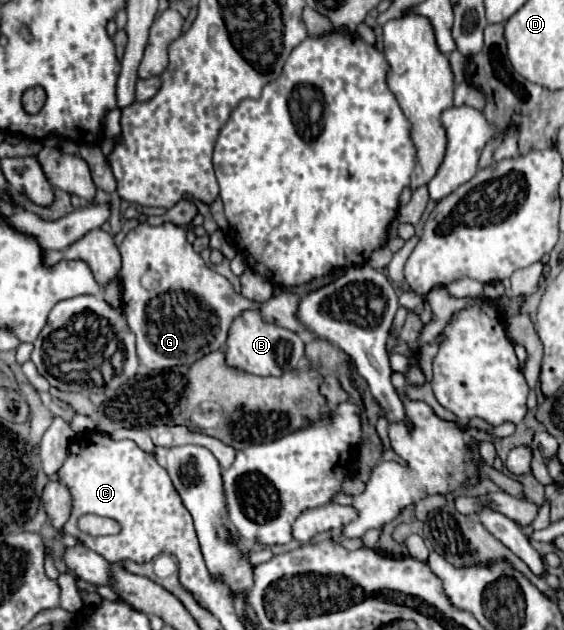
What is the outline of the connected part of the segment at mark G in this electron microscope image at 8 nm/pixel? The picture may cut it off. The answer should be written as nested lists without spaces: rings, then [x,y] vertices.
[[[141,223],[125,235],[123,243],[119,245],[119,253],[123,259],[121,309],[127,317],[131,331],[137,335],[139,363],[147,369],[171,369],[177,365],[191,365],[197,359],[201,359],[203,355],[217,351],[225,343],[233,319],[237,315],[241,315],[245,309],[261,309],[263,319],[269,323],[291,329],[295,333],[303,333],[303,331],[311,333],[299,321],[299,317],[295,317],[297,307],[299,307],[297,295],[293,295],[289,291],[281,291],[277,297],[269,299],[267,303],[253,303],[253,301],[245,299],[243,295],[235,293],[231,283],[223,275],[209,269],[205,265],[205,261],[201,259],[201,255],[193,251],[193,245],[187,241],[185,227],[171,225],[171,223],[163,223],[163,225],[153,227],[153,225]]]

